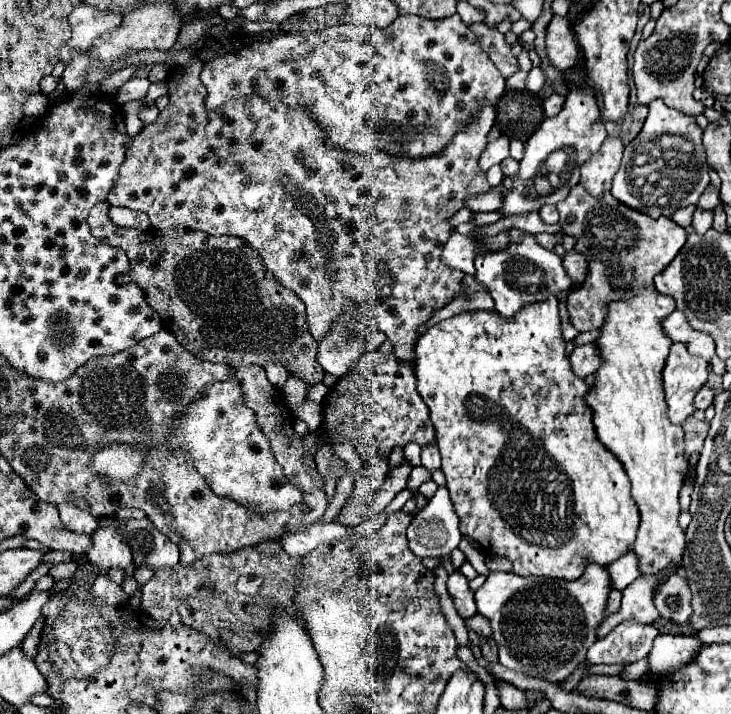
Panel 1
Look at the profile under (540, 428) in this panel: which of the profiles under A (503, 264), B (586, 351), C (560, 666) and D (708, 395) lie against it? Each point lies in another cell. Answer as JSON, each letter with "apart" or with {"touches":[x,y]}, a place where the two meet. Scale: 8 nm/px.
{"A":{"touches":[525,306]},"B":{"touches":[572,369]},"C":{"touches":[558,577]},"D":"apart"}

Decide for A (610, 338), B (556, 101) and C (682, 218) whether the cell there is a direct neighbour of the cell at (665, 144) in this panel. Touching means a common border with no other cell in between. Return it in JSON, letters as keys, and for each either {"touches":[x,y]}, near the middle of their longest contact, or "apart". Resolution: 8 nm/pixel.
{"A":{"touches":[637,211]},"B":"apart","C":{"touches":[681,208]}}

